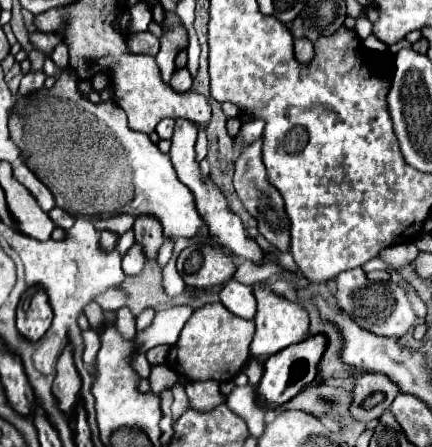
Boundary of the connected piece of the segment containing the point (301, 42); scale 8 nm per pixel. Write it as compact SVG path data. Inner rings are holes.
M297 39L295 41L295 57L301 63L311 61L311 57L313 57L313 43L309 39Z

